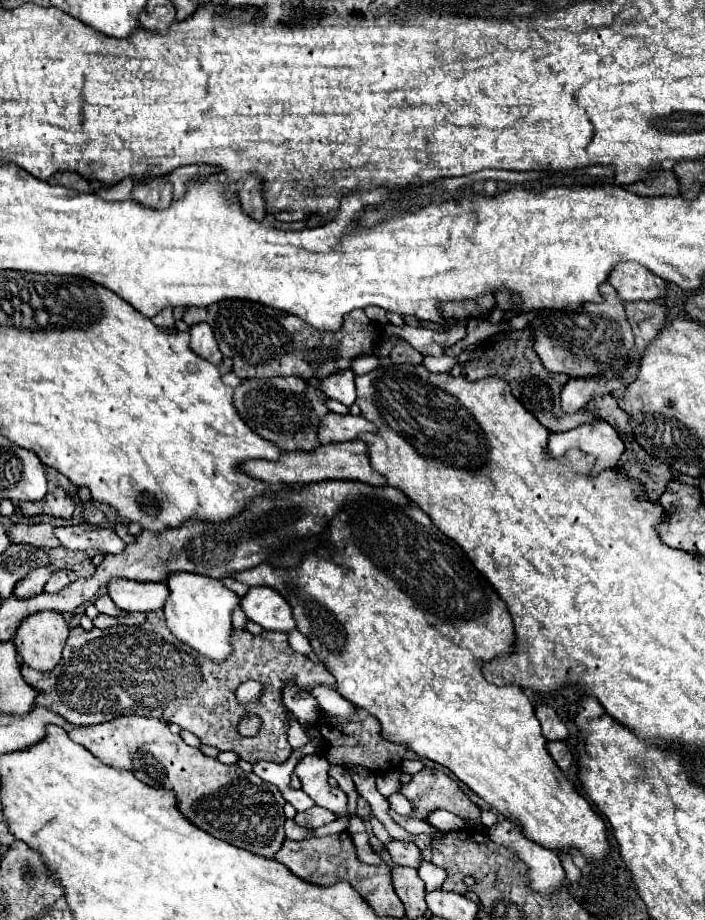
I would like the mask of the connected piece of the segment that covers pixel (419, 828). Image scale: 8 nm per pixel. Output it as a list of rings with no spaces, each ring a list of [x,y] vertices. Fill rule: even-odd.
[[[389,809],[389,814],[399,826],[404,828],[409,833],[412,834],[426,833],[431,837],[432,840],[435,838],[441,838],[443,835],[441,832],[437,832],[433,828],[433,826],[431,826],[427,822],[418,819],[409,819],[405,816],[397,814],[392,809]]]

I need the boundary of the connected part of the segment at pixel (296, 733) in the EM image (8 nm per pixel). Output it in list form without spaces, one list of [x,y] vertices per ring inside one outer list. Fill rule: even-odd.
[[[291,715],[289,717],[289,745],[295,749],[295,747],[303,747],[307,741],[309,741],[309,737],[305,735],[303,727],[295,719],[295,715]]]

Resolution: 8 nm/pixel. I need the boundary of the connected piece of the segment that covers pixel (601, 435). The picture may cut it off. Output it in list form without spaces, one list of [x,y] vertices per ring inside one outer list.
[[[605,421],[583,423],[565,433],[549,435],[549,451],[555,457],[565,455],[569,449],[581,449],[583,453],[593,453],[597,457],[597,471],[615,467],[621,459],[625,445],[615,427]]]

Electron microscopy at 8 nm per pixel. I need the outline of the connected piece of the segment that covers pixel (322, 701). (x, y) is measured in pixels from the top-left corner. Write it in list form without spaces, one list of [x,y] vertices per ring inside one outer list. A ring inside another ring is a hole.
[[[313,687],[311,695],[319,701],[319,707],[329,713],[329,715],[335,715],[335,717],[351,717],[353,715],[353,703],[349,703],[347,699],[343,699],[335,689],[331,687]]]

